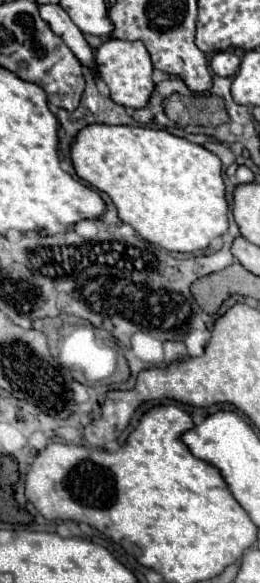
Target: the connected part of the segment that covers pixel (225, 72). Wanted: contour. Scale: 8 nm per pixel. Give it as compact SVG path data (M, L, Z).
M221 51L211 57L211 71L219 77L233 77L239 69L241 59L233 51Z

